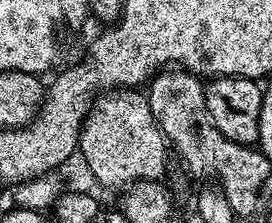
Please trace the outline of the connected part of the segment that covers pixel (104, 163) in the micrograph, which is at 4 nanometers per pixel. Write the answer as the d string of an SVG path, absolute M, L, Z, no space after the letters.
M125 88L107 92L93 104L80 131L78 151L102 186L122 191L135 183L161 180L168 165L170 147L147 96L141 90Z

